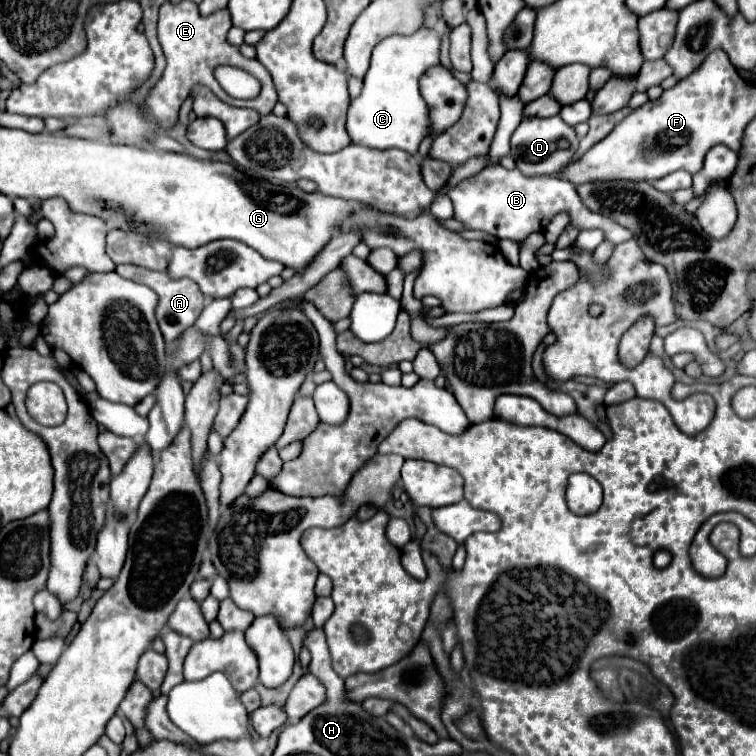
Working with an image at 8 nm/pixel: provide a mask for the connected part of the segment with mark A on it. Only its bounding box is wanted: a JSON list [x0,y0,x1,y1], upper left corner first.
[115,264,203,342]

